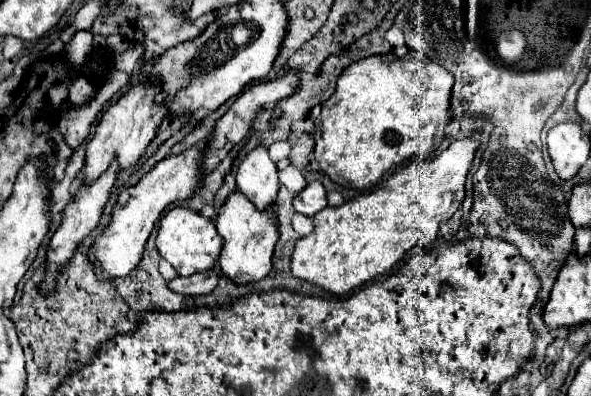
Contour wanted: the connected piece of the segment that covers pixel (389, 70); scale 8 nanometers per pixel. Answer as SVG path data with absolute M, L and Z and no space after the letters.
M373 55L351 63L339 77L335 93L323 103L318 127L313 134L313 155L321 169L341 187L371 189L389 169L401 165L405 159L415 155L429 155L439 147L449 121L449 99L453 87L453 75L439 63L429 61L421 55L407 55L409 59L385 59L385 55Z

